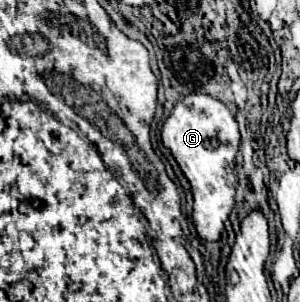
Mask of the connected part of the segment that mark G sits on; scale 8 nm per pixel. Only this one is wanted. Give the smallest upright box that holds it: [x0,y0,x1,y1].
[161,94,239,242]

